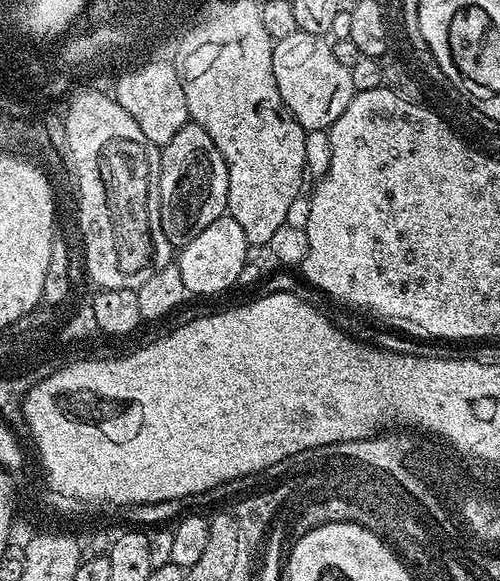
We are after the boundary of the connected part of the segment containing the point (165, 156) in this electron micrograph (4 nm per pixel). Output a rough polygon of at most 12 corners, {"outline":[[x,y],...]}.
{"outline":[[205,127],[157,153],[157,229],[182,247],[227,213],[229,171]]}

